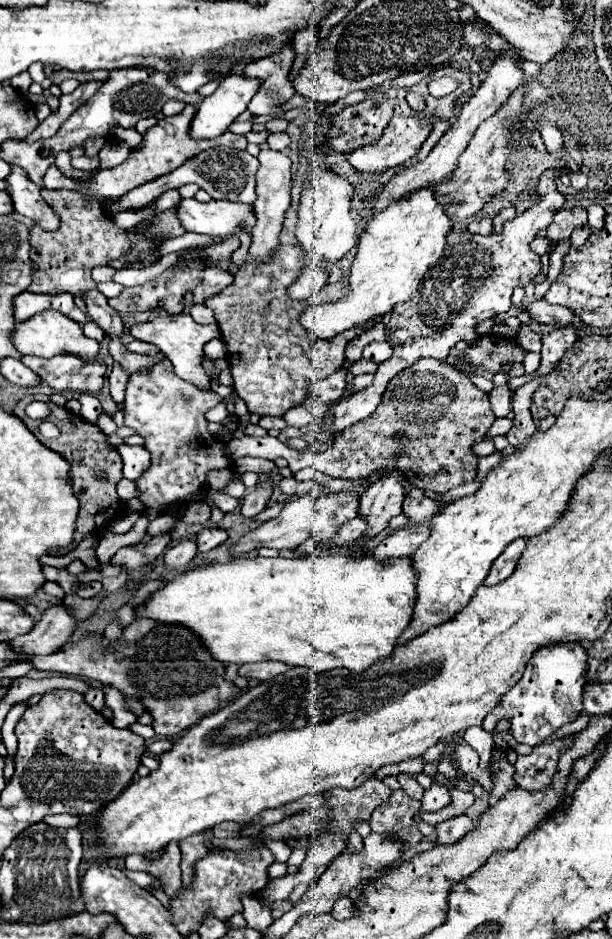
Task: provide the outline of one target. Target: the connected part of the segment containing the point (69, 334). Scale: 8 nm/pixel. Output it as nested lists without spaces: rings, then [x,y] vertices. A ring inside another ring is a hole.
[[[55,311],[39,313],[37,317],[31,317],[31,321],[25,321],[23,325],[15,325],[13,343],[21,355],[37,355],[45,359],[55,355],[77,355],[83,361],[95,361],[99,355],[99,343],[95,339],[85,337],[85,333],[75,321]]]

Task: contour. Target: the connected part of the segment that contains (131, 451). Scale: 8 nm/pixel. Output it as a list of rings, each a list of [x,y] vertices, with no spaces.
[[[115,445],[117,453],[123,459],[123,477],[137,479],[141,471],[149,467],[149,453],[143,447],[135,445]]]

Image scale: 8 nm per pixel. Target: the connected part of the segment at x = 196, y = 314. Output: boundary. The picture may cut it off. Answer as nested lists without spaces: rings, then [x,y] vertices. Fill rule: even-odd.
[[[203,303],[193,305],[190,310],[190,315],[197,323],[204,325],[216,323],[213,311]]]

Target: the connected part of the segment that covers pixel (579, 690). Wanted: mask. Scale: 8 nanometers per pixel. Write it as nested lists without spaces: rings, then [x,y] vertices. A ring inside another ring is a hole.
[[[561,643],[561,645],[551,645],[551,647],[543,647],[539,653],[535,653],[535,657],[531,657],[531,661],[525,667],[525,673],[521,677],[521,681],[501,697],[499,705],[485,717],[483,721],[483,729],[487,731],[495,731],[495,723],[501,719],[509,719],[511,721],[511,731],[515,735],[515,739],[519,743],[527,743],[527,745],[539,745],[543,743],[543,739],[547,739],[551,733],[555,733],[559,727],[563,727],[569,721],[575,721],[581,713],[583,713],[583,689],[587,683],[587,649],[583,649],[581,645],[569,645],[569,643]]]

